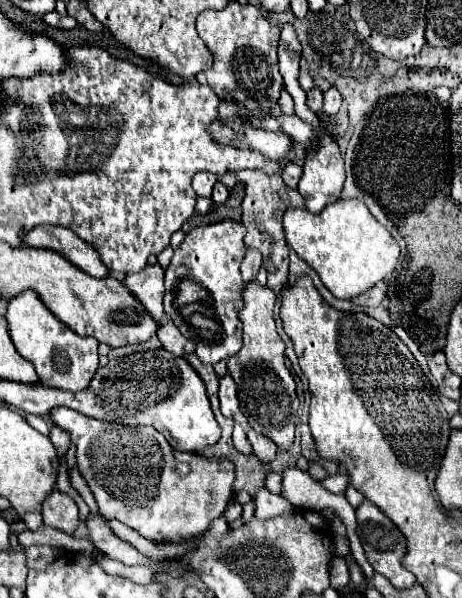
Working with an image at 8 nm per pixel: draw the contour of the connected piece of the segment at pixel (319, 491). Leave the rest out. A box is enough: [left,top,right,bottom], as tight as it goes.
[281,467,365,557]

